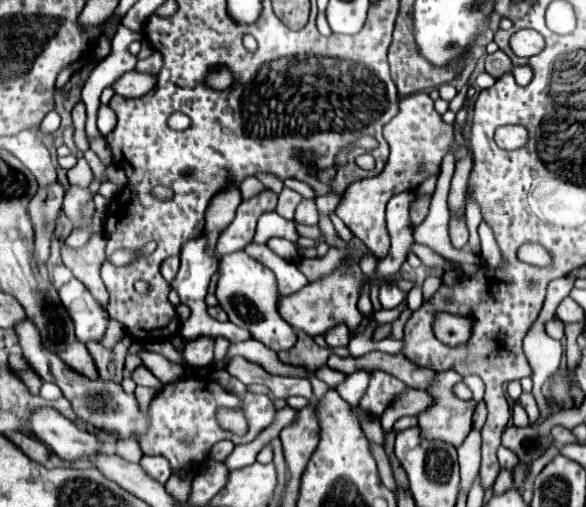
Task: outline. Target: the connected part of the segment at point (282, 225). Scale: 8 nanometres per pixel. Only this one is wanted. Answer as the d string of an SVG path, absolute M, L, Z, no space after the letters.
M266 212L260 216L258 220L258 228L256 228L256 236L254 240L258 244L266 244L270 238L286 238L296 242L298 234L294 228L294 222L284 220L282 216L278 216L276 212Z

